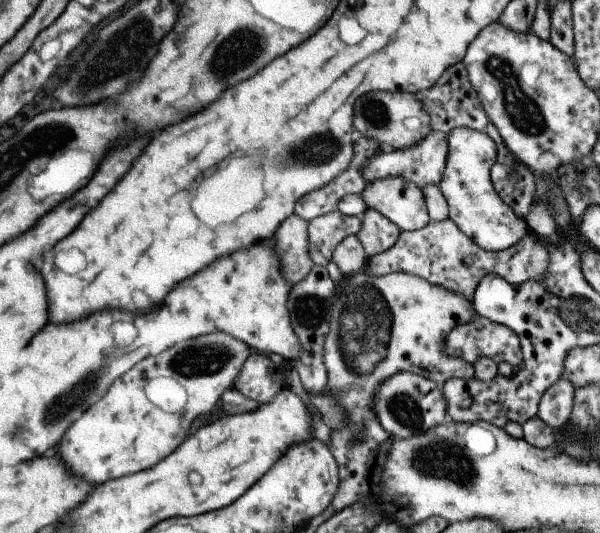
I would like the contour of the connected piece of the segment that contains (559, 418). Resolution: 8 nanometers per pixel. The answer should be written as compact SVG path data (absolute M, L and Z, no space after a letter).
M558 379L541 396L536 416L555 431L564 429L569 424L573 392L567 379Z

